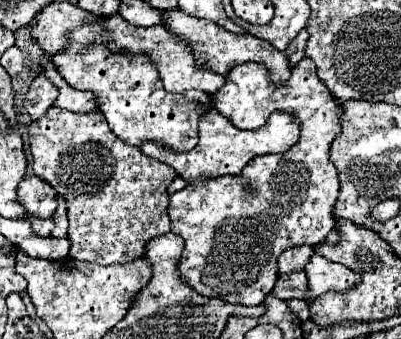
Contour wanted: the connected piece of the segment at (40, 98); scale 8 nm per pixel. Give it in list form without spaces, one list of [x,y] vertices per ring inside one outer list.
[[[40,73],[32,81],[32,85],[30,85],[28,93],[26,93],[24,109],[28,111],[28,115],[32,119],[38,119],[38,117],[42,117],[48,111],[48,107],[52,107],[56,97],[58,97],[58,91],[56,91],[54,83],[44,73]]]

